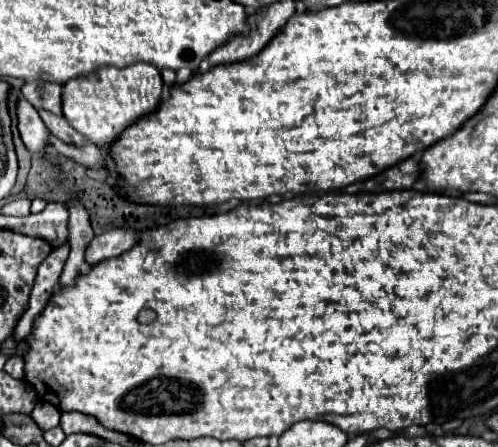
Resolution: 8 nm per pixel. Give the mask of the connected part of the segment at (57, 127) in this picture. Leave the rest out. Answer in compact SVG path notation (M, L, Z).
M40 109L38 113L40 113L44 125L48 127L48 131L50 131L52 135L56 135L56 137L60 137L62 141L72 143L72 145L76 145L76 147L82 147L82 145L84 145L84 135L80 135L76 129L72 129L70 123L68 123L62 115L54 115L54 113L44 111L44 109Z

